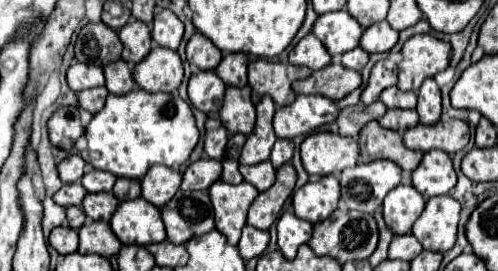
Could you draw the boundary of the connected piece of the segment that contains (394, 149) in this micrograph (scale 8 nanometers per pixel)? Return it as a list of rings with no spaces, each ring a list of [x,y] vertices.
[[[370,121],[358,135],[360,161],[370,163],[376,159],[394,161],[404,171],[414,171],[422,161],[422,151],[410,151],[402,143],[402,135],[384,129],[378,121]]]

